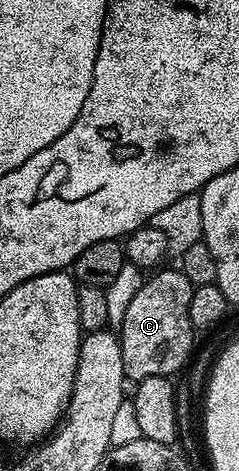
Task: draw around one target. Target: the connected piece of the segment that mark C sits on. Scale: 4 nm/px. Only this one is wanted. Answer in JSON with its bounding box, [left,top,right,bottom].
[119,267,195,382]

